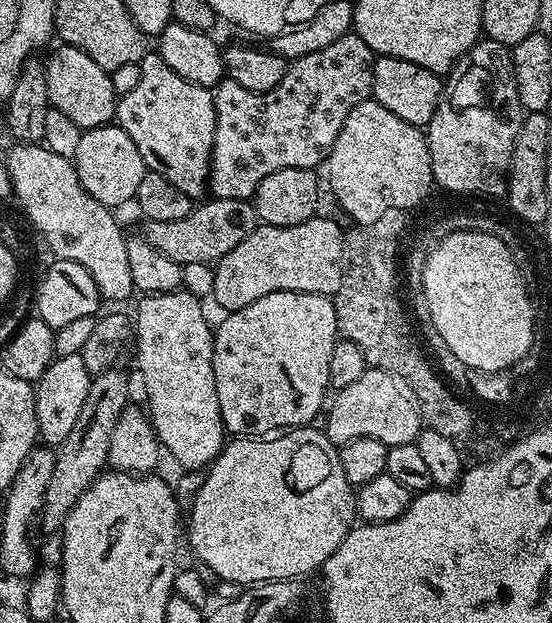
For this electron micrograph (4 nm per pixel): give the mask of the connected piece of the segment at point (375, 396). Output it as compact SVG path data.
M368 368L364 376L348 384L348 388L337 391L329 399L327 414L325 433L337 447L359 436L372 436L372 440L380 440L386 446L408 444L417 442L418 434L424 428L418 407L402 383L397 382L388 372L373 368Z

